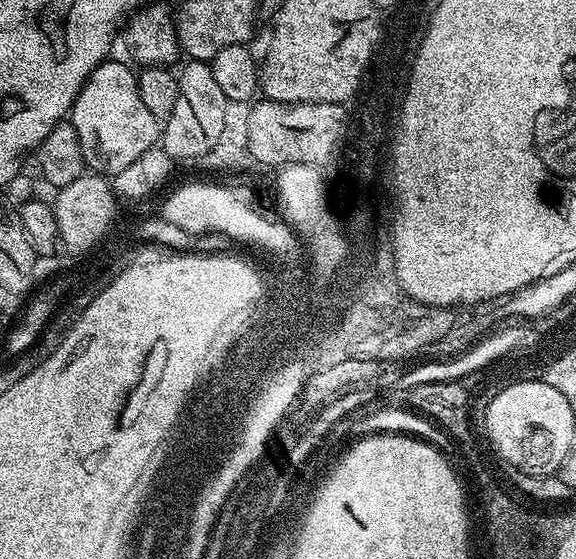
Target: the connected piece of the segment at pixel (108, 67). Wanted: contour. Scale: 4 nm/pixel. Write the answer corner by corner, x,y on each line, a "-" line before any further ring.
106,60
94,68
70,111
72,127
78,132
78,140
82,140
85,167
105,176
116,175
129,167
147,149
155,147
162,134
161,123
146,109
138,93
137,71
127,61
112,61

